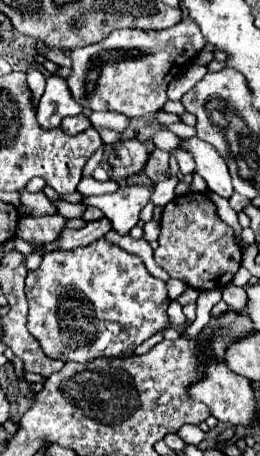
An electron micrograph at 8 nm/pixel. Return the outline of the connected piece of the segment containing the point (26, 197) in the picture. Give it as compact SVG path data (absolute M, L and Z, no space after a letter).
M21 189L21 191L19 191L19 197L21 197L21 205L27 207L27 213L29 213L29 215L41 217L41 215L55 215L55 213L59 213L57 207L45 197L43 191L39 191L39 193L29 193L29 191Z

